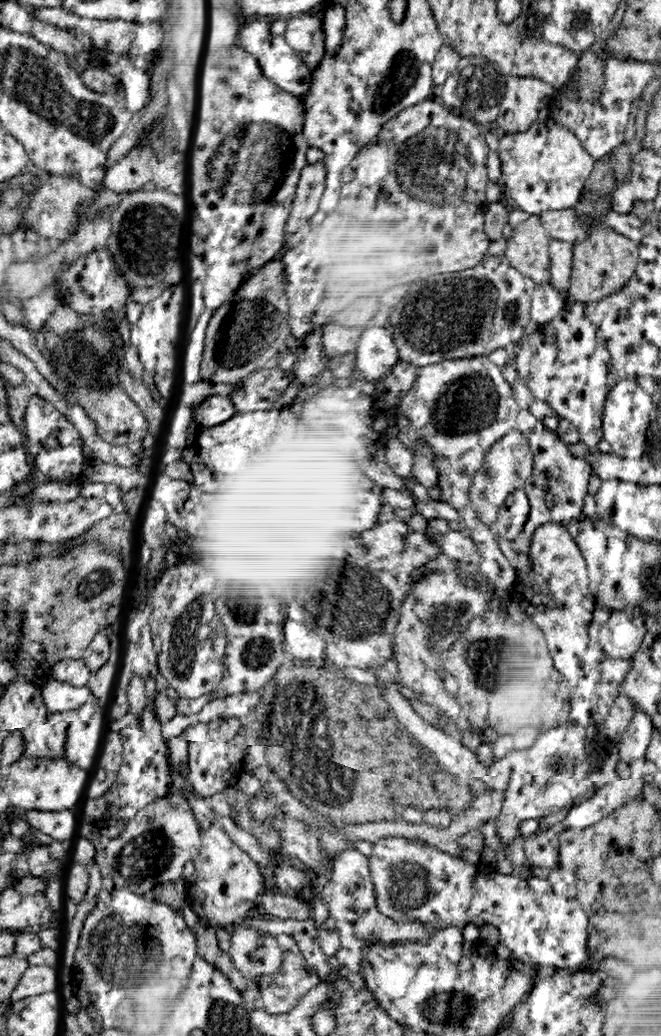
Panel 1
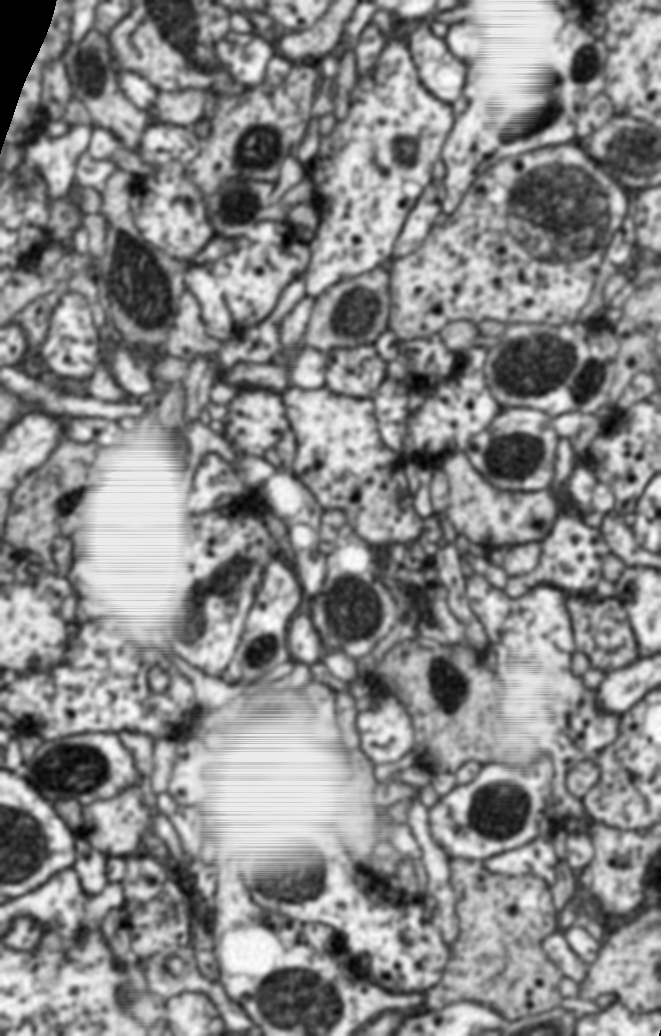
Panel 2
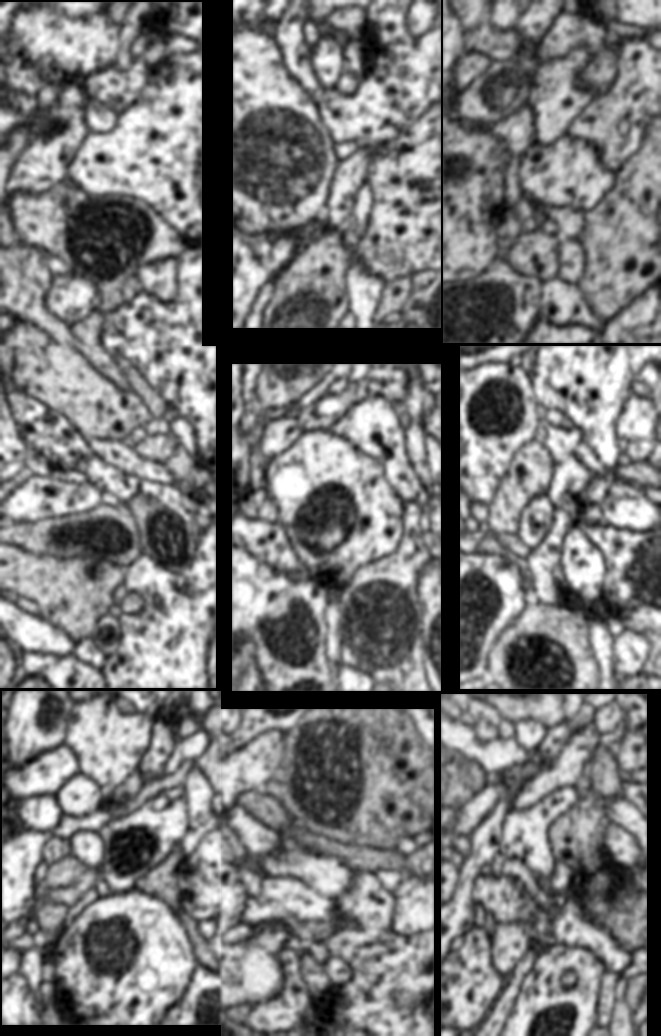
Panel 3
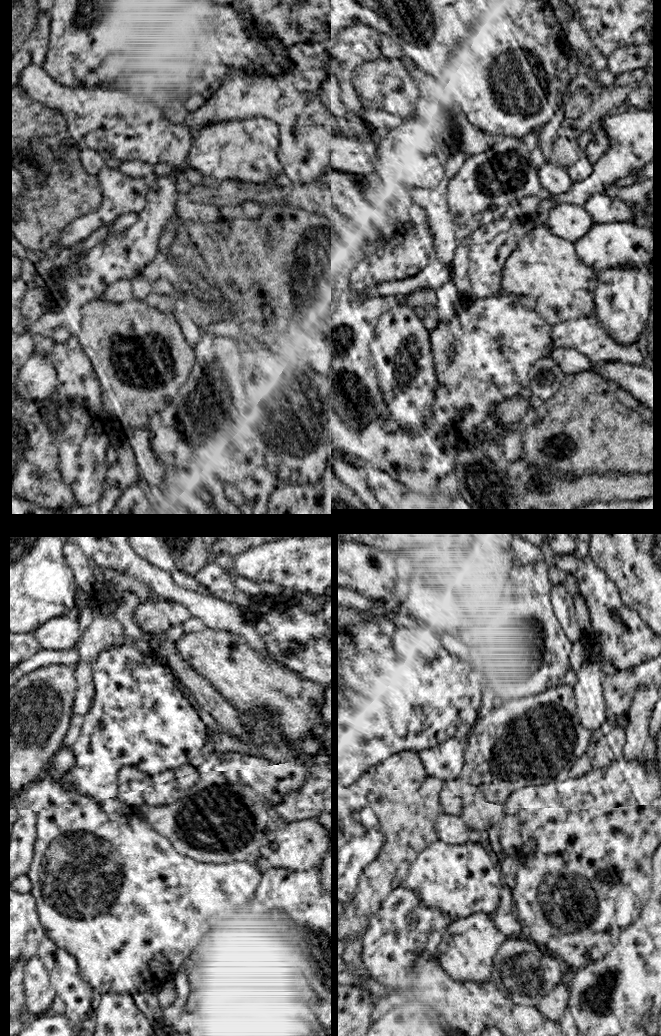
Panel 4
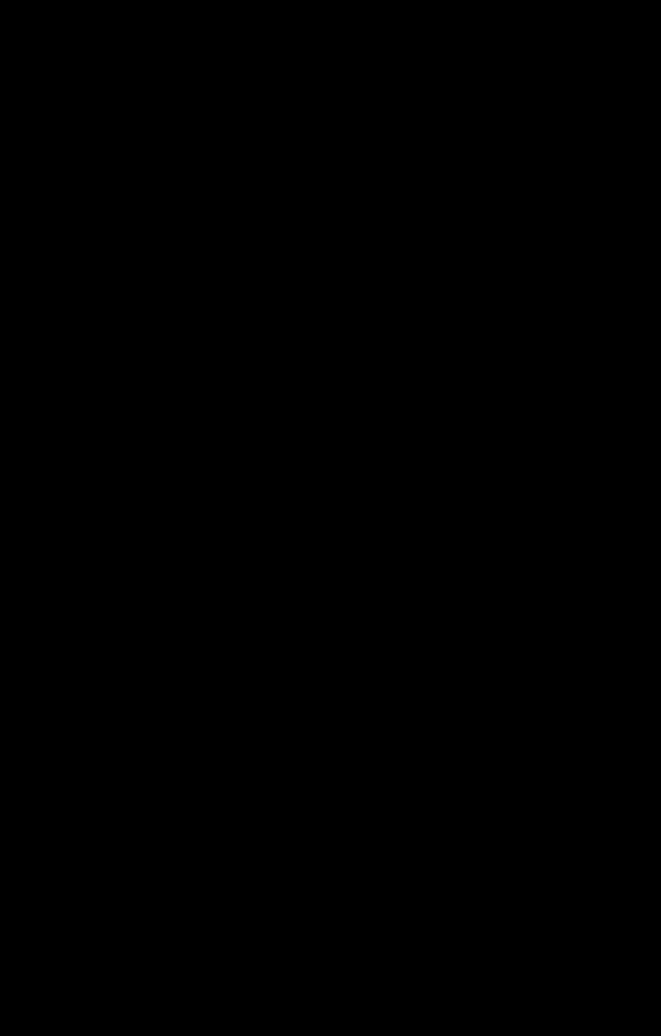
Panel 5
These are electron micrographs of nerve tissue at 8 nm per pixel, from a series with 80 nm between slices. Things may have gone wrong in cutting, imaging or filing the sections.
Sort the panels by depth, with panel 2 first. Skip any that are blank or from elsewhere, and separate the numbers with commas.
2, 1, 4, 3

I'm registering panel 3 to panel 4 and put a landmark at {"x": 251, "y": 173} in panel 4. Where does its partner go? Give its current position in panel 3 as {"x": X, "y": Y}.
{"x": 413, "y": 880}

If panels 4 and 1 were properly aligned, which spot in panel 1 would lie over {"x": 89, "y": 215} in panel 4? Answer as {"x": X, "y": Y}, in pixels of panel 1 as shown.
{"x": 576, "y": 827}

